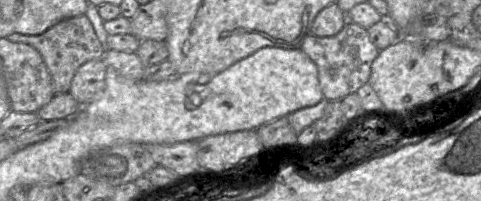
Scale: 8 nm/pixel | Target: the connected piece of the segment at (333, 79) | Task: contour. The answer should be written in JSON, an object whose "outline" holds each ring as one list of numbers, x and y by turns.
{"outline":[[351,21,333,36,307,35,300,49,315,63,323,97,328,101,341,100,365,85,370,78,371,64,379,53,367,30]]}

